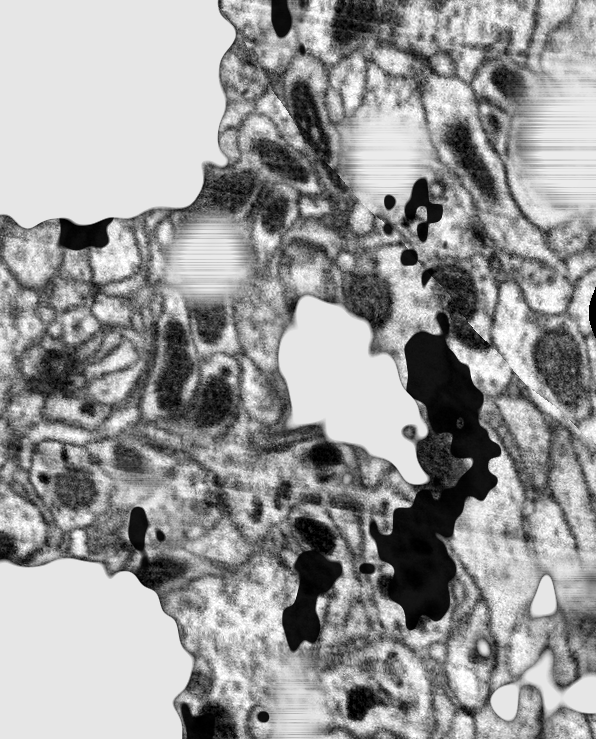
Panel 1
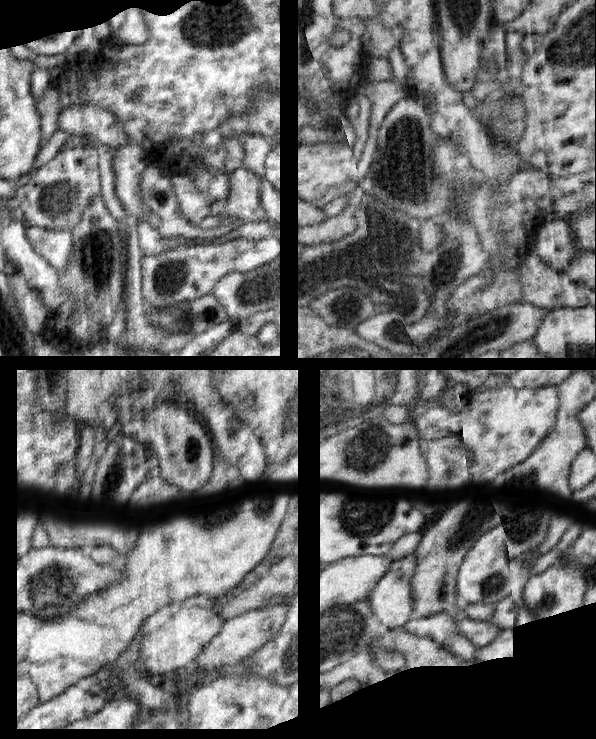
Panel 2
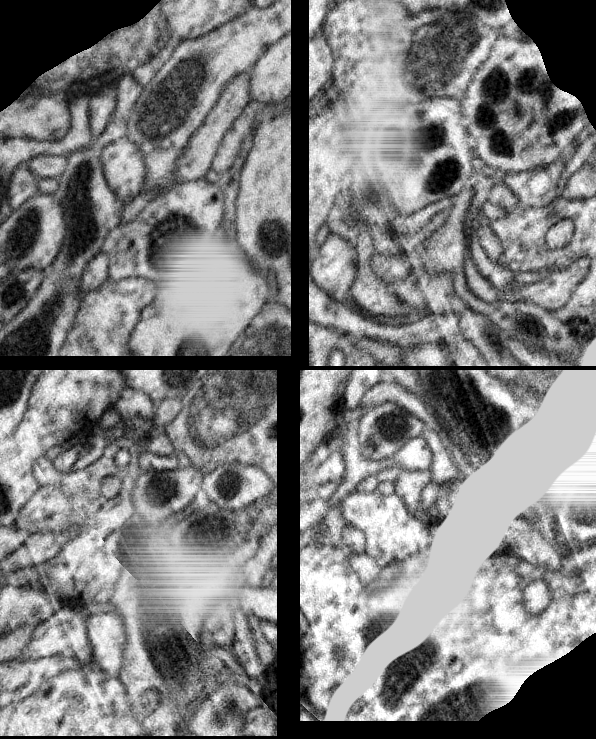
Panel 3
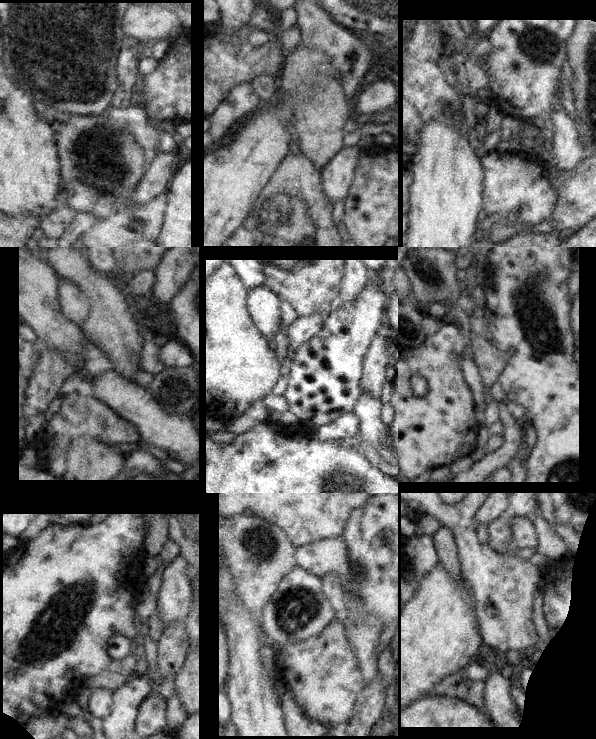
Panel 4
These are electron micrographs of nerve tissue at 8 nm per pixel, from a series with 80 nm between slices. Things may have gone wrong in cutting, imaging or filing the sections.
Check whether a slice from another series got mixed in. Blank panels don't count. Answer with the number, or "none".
4

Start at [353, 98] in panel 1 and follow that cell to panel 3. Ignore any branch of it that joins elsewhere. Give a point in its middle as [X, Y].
[85, 567]

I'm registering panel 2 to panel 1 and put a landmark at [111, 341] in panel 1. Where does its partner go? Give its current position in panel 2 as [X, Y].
[211, 194]

